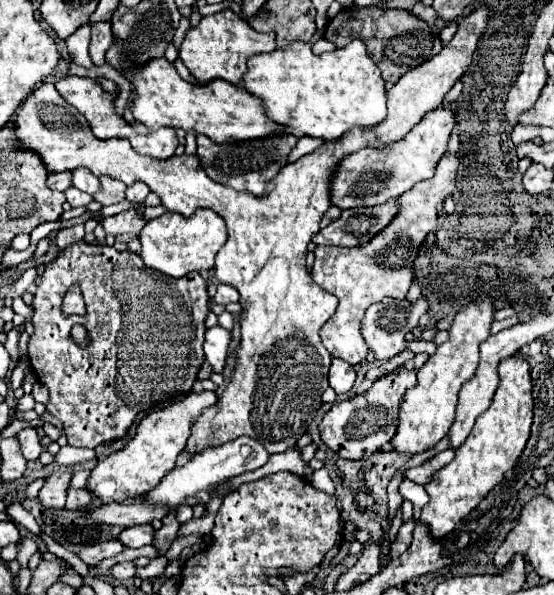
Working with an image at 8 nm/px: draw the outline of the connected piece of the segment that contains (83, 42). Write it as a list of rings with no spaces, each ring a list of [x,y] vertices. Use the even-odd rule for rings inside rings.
[[[84,24],[69,38],[66,39],[67,49],[71,52],[71,59],[74,63],[85,68],[92,68],[95,65],[91,62],[89,56],[89,43],[91,36],[91,27]]]

